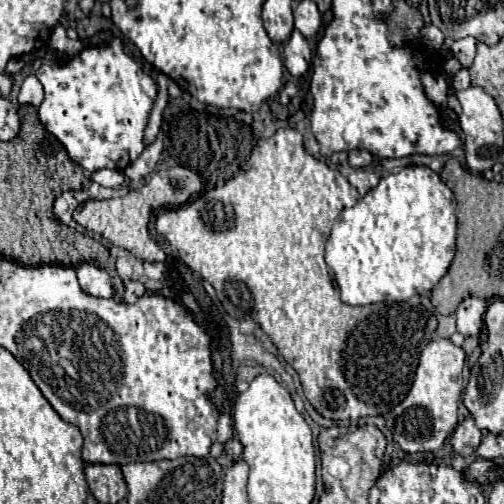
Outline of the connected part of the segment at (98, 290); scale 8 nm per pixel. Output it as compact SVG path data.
M84 262L76 268L76 274L78 274L80 288L86 294L98 296L98 298L112 298L112 282L104 268Z

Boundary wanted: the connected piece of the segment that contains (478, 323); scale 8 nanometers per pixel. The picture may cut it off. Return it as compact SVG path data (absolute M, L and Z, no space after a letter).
M466 298L456 310L456 324L462 336L478 336L482 330L482 320L486 314L488 302L482 298Z

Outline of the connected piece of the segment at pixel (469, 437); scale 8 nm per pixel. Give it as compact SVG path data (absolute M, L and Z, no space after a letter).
M464 418L464 422L460 422L458 428L456 428L456 432L452 434L450 446L454 448L456 454L470 456L478 448L480 440L482 440L482 432L476 428L474 420L472 418Z

